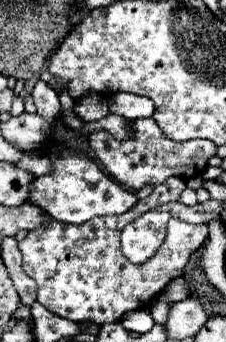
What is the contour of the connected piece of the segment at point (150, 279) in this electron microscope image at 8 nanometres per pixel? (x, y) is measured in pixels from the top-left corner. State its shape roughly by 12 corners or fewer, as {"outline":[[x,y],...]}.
{"outline":[[167,178],[119,216],[47,224],[19,242],[49,312],[97,326],[147,308],[207,224],[171,218],[143,264],[121,230],[165,202]]}

